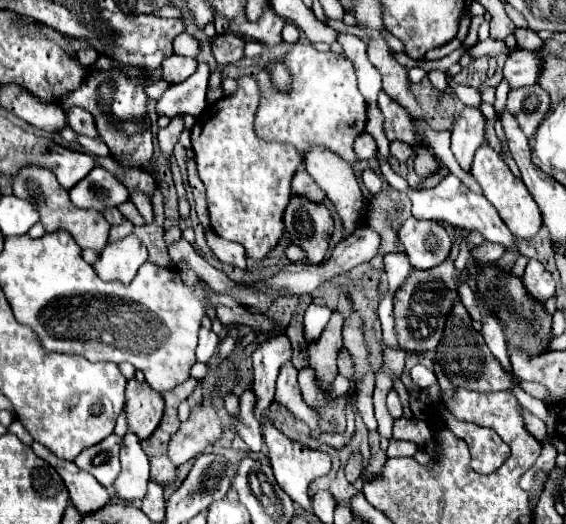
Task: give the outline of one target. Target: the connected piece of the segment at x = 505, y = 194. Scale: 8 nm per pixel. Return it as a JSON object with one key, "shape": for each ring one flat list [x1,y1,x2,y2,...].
{"shape":[[484,144,476,150,470,174,476,178,476,182,480,184,482,192,484,192,484,196,488,198,488,202,492,202,492,206,498,210,500,218,504,220,504,224,512,230,512,234,516,238,530,238,540,230,540,226,542,226,540,208,536,206,534,198,528,192,528,188,524,186,522,180,518,180,510,172,510,168,502,160,502,156,496,150,492,150,488,144]]}

